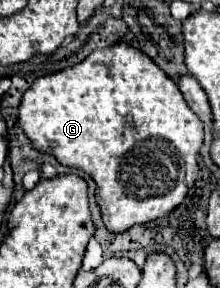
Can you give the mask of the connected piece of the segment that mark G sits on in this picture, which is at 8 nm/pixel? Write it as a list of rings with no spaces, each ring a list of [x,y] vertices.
[[[124,42],[114,44],[110,48],[96,50],[84,62],[80,62],[76,66],[70,66],[66,70],[60,70],[60,72],[54,72],[54,74],[48,74],[48,76],[38,78],[24,92],[24,98],[22,98],[22,104],[20,104],[20,110],[18,110],[18,124],[24,130],[24,134],[28,136],[30,144],[38,152],[44,152],[44,154],[54,156],[62,166],[78,168],[78,170],[86,172],[96,182],[96,190],[94,190],[96,204],[100,208],[102,222],[104,222],[104,226],[110,232],[124,232],[124,230],[128,230],[128,228],[132,228],[136,224],[146,224],[146,222],[152,222],[156,218],[168,216],[176,206],[180,206],[184,202],[184,198],[188,196],[188,190],[194,186],[194,180],[198,176],[198,148],[204,142],[204,126],[202,126],[202,122],[186,106],[186,100],[182,98],[182,92],[178,90],[178,84],[172,78],[168,78],[144,52],[132,48],[132,46],[124,44]]]

